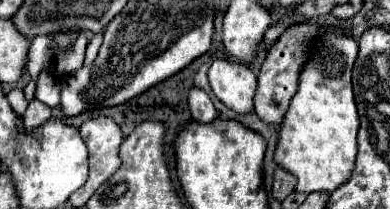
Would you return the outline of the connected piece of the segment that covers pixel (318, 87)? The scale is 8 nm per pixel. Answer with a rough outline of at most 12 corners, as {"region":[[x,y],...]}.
{"region":[[337,27],[301,73],[275,161],[297,191],[351,177],[357,43]]}

